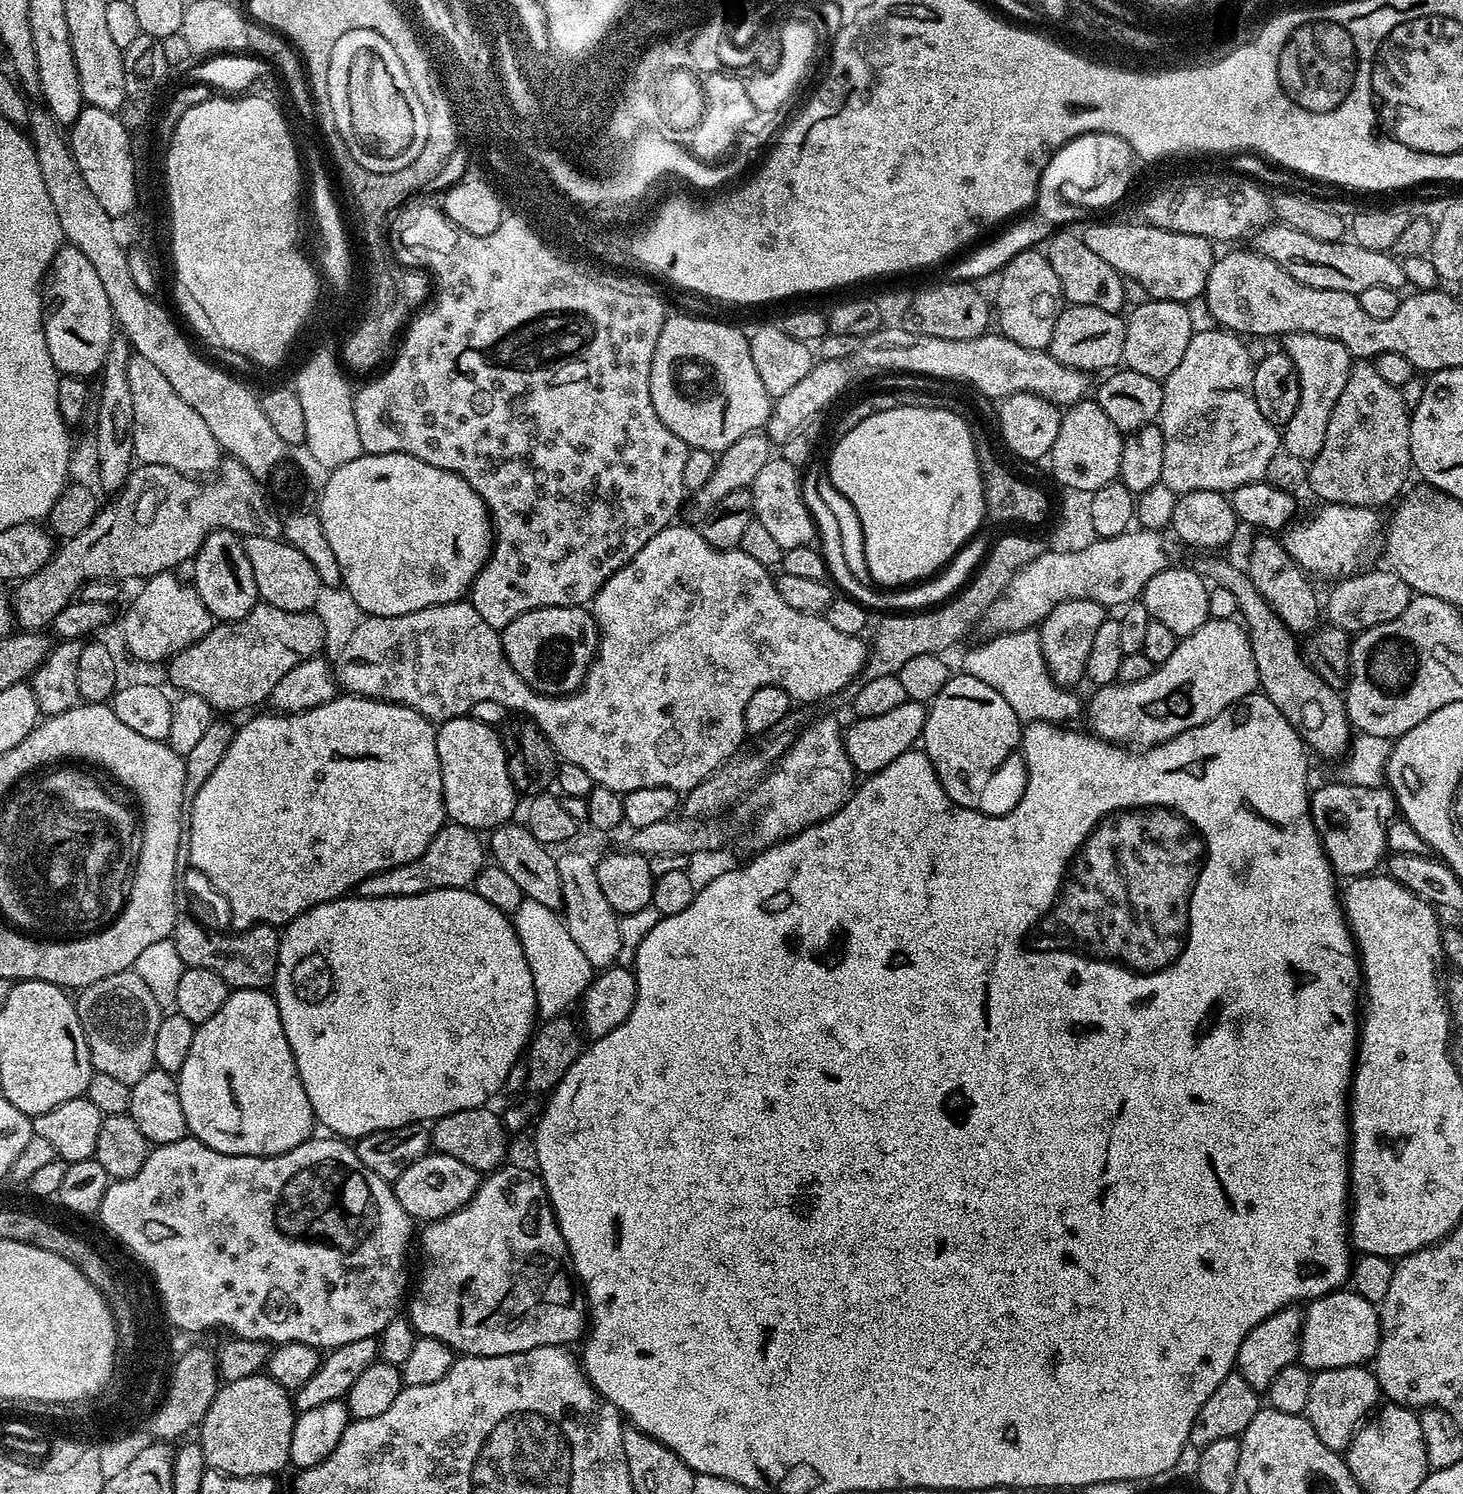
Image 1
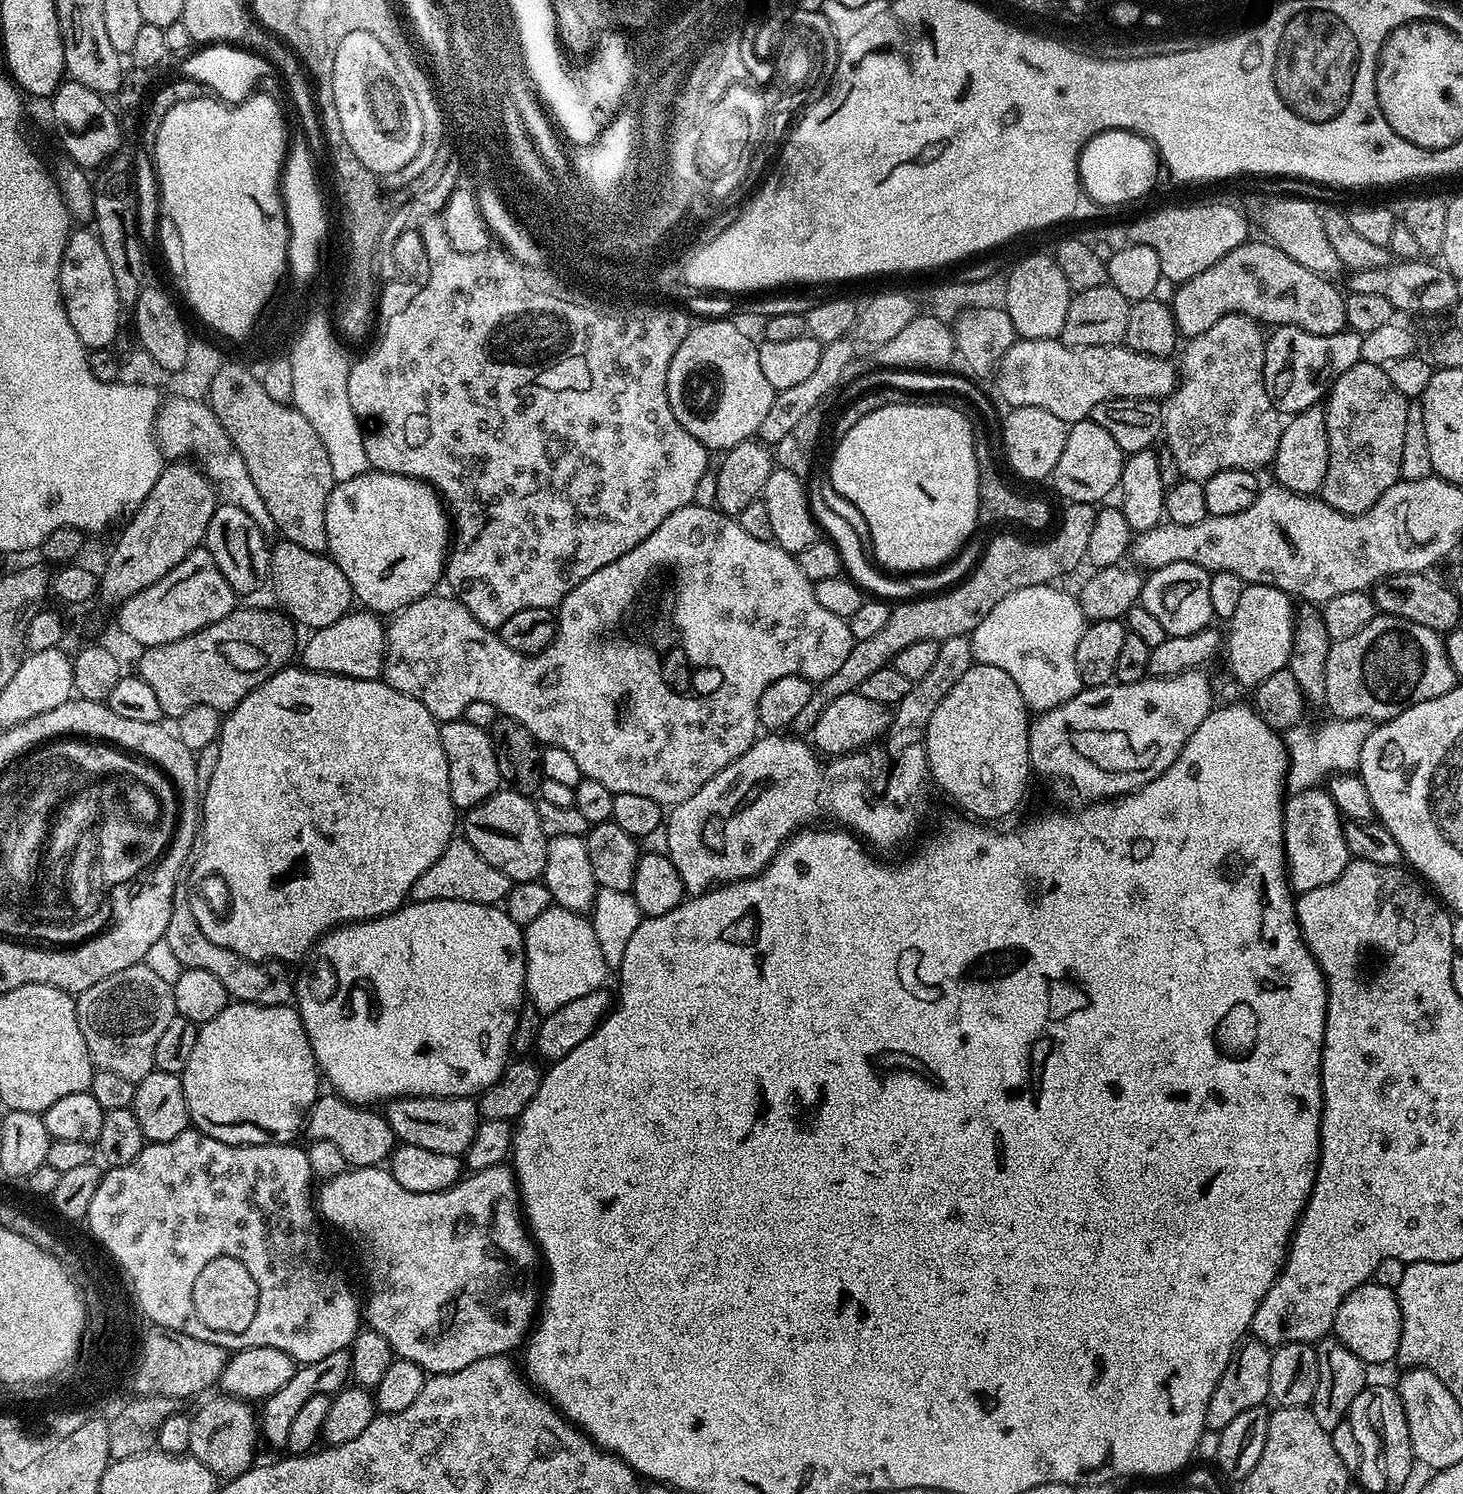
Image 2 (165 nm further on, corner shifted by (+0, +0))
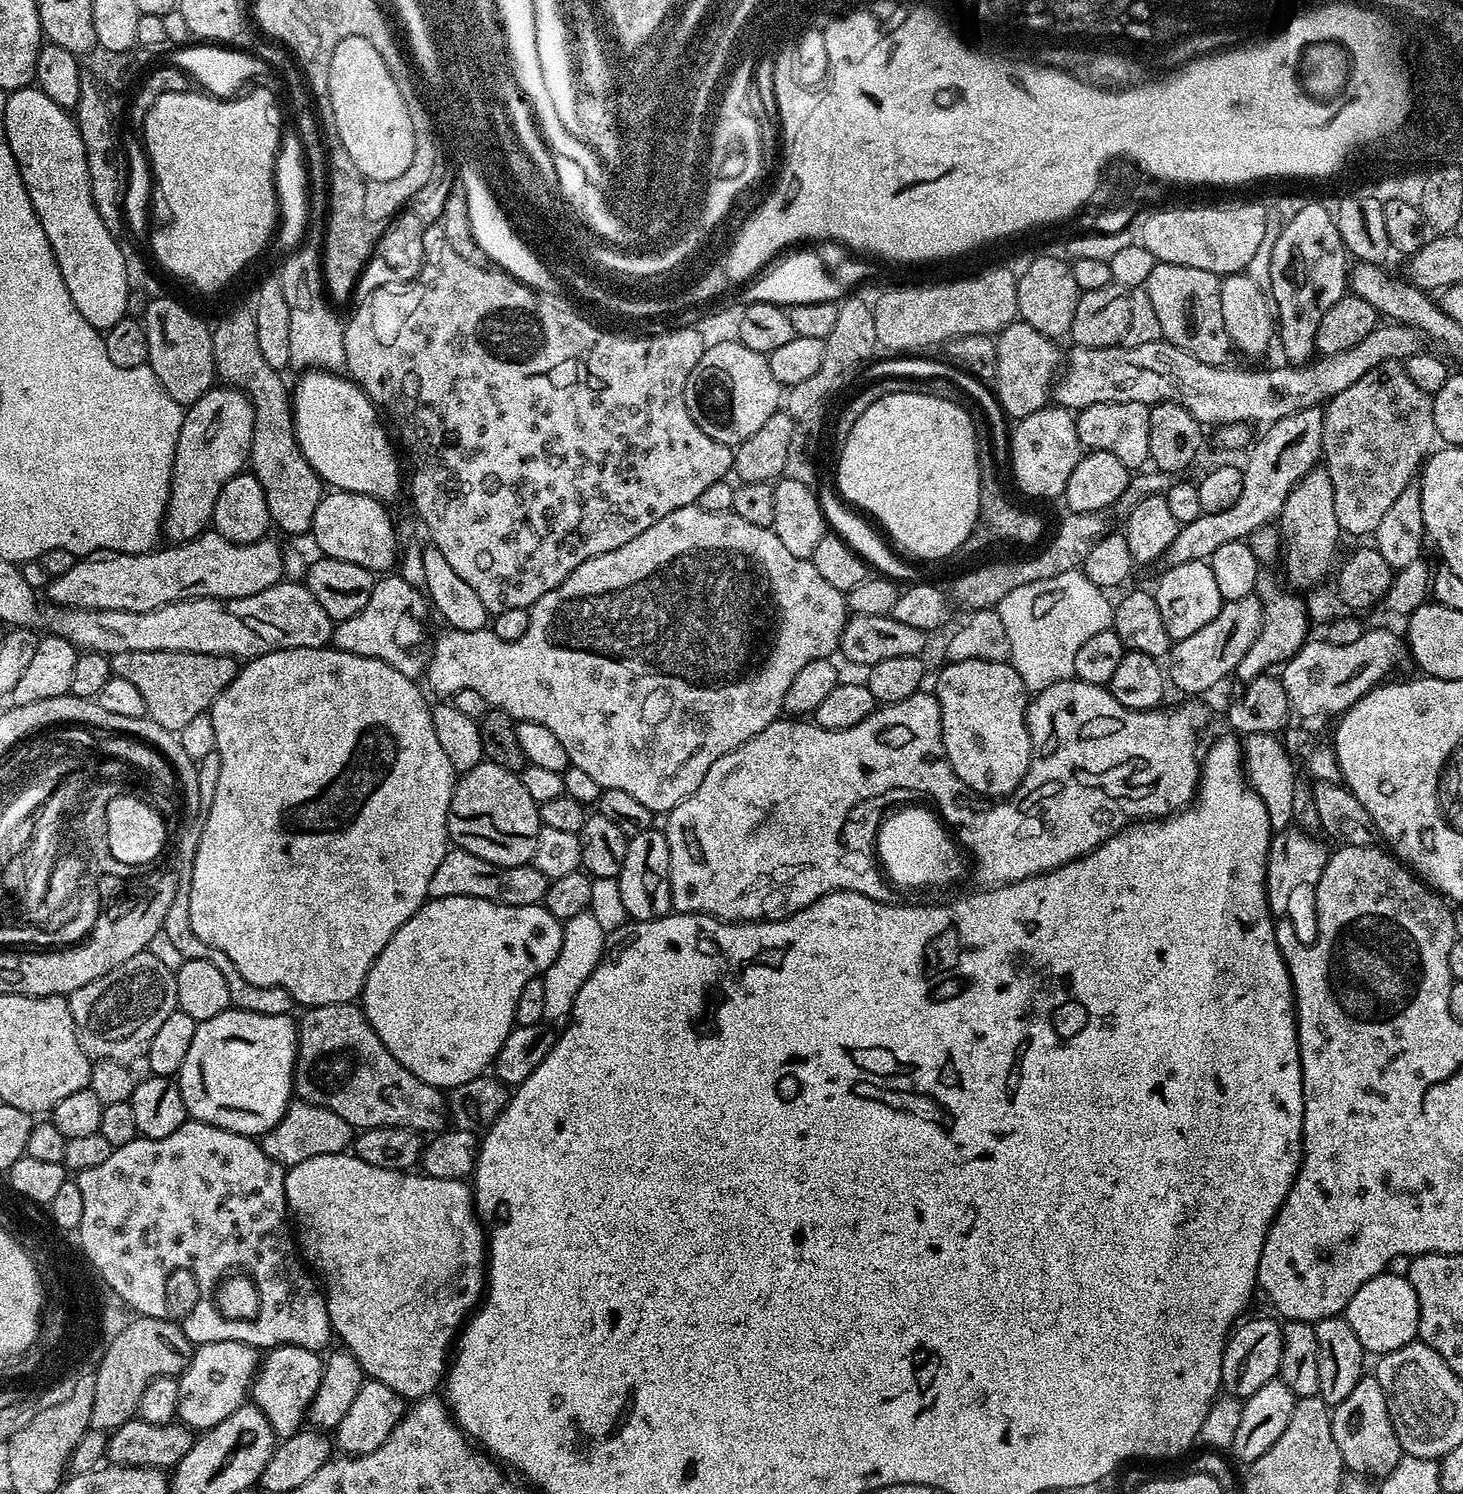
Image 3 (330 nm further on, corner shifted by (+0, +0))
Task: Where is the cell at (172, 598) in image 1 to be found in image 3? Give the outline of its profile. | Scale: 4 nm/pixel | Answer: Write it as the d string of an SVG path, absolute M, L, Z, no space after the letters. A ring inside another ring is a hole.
M205 530L187 544L161 547L159 550L142 552L139 556L129 552L105 552L77 559L66 574L55 577L46 589L46 596L53 604L64 608L104 608L122 612L149 612L172 604L175 600L233 600L258 594L284 580L283 558L285 549L279 548L272 538L253 544L235 544L219 536L215 530Z

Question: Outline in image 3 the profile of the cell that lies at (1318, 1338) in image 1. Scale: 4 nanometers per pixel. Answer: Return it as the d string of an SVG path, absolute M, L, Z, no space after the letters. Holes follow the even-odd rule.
M1385 1270L1370 1278L1370 1282L1366 1282L1362 1290L1350 1298L1346 1319L1350 1322L1350 1330L1358 1334L1358 1342L1362 1342L1365 1353L1383 1354L1411 1344L1420 1330L1420 1311L1414 1286L1410 1286L1407 1276L1395 1276Z

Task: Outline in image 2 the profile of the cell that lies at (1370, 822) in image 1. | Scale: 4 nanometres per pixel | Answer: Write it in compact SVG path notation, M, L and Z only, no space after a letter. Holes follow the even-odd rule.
M1320 786L1293 792L1284 802L1284 859L1288 866L1288 882L1293 893L1318 890L1346 870L1348 847L1344 837L1344 824L1338 806L1330 794Z

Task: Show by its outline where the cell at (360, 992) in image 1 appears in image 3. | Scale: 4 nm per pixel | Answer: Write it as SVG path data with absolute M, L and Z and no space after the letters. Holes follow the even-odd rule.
M455 896L441 900L429 899L397 930L394 938L386 942L386 950L382 950L382 954L374 962L362 993L364 1016L368 1019L368 1025L382 1040L382 1046L386 1046L386 1050L390 1050L390 1054L394 1054L394 1058L398 1058L398 1062L406 1066L406 1070L410 1070L410 1074L441 1090L451 1090L462 1086L462 1082L470 1082L474 1078L485 1075L495 1065L498 1050L502 1050L502 1042L506 1042L506 1038L512 1033L515 1025L515 1007L518 998L521 997L522 988L526 986L526 982L530 982L531 979L539 977L546 971L554 962L554 958L558 958L558 950L562 950L563 933L563 923L556 920L554 914L546 911L543 903L530 906L506 906L495 904L493 900L469 896Z

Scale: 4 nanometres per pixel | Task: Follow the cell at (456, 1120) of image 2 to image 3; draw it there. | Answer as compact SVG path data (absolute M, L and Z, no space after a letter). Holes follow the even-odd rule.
M355 1003L318 1006L303 1014L298 1020L296 1069L292 1075L297 1097L334 1110L353 1130L398 1126L421 1134L445 1131L450 1120L445 1093L410 1074L382 1046L382 1040Z

